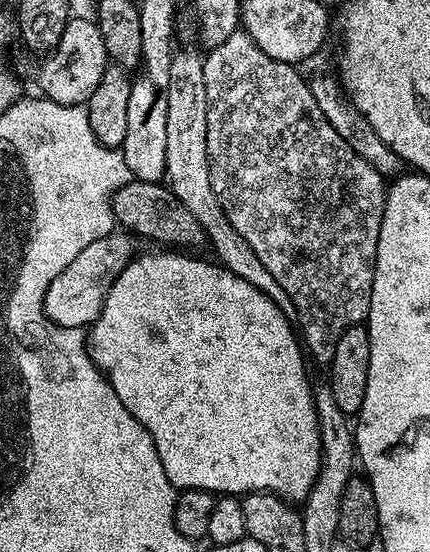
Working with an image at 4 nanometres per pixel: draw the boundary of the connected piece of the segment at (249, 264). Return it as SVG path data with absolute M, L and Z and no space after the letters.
M178 51L174 53L170 69L170 83L167 88L167 164L165 180L173 195L203 225L209 246L213 248L216 261L246 280L252 287L263 292L288 318L296 315L293 301L283 291L279 282L264 267L255 250L244 240L227 220L214 189L211 188L209 153L207 152L207 90L204 59L199 53Z

